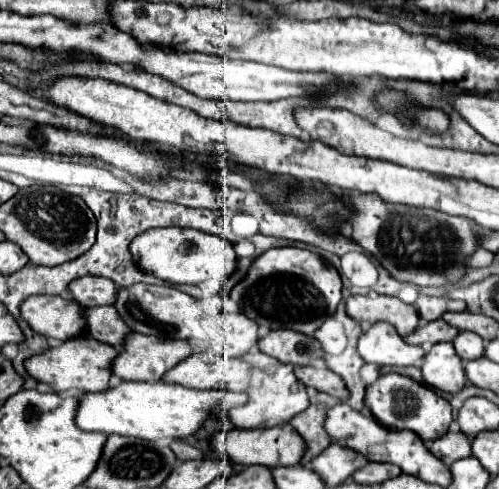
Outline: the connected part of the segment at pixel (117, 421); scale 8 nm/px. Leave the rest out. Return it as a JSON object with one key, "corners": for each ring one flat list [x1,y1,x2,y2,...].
{"corners":[[121,382,99,394,83,394,77,410,77,426,87,432,133,436,141,440,189,438,201,430,205,420,215,414,217,406,235,408,247,402,247,394,223,390,187,390,167,382]]}

